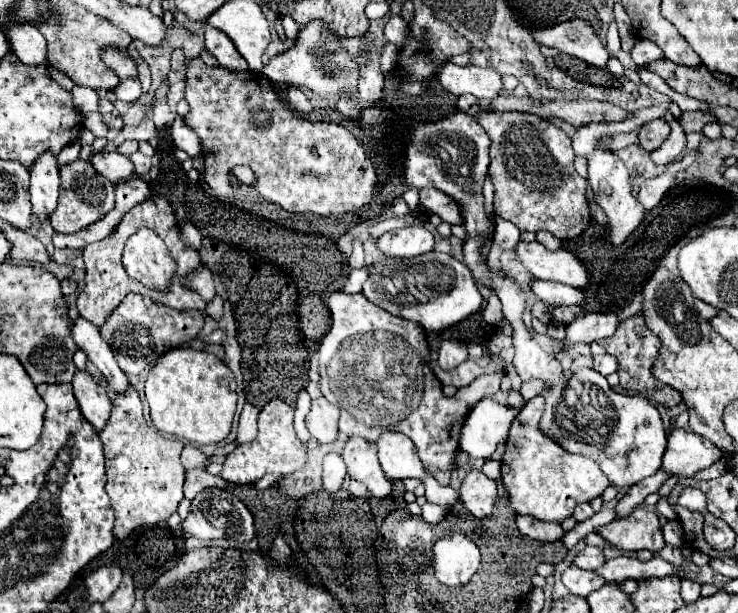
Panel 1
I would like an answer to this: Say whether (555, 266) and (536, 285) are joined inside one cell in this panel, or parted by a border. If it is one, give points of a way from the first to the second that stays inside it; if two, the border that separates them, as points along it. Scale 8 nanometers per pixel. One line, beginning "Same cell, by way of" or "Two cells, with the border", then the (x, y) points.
Two cells, with the border (535, 279), (552, 280), (555, 282), (560, 282), (561, 284), (568, 284), (573, 288), (582, 289)

